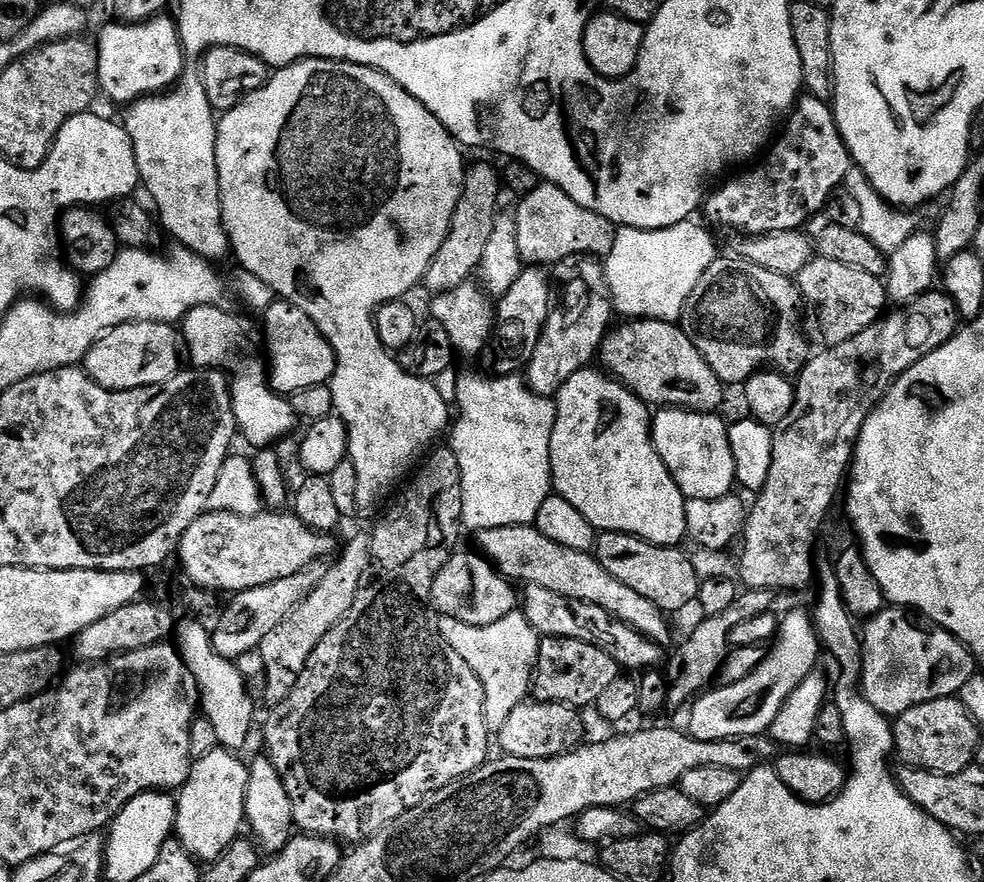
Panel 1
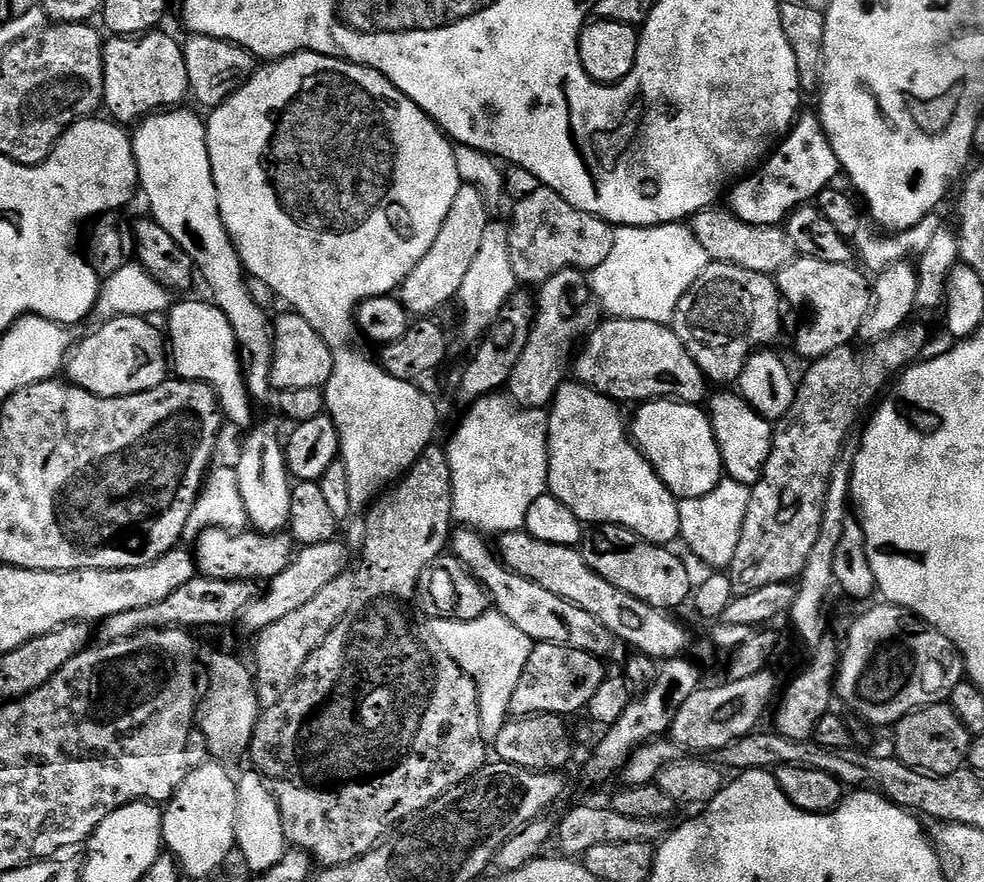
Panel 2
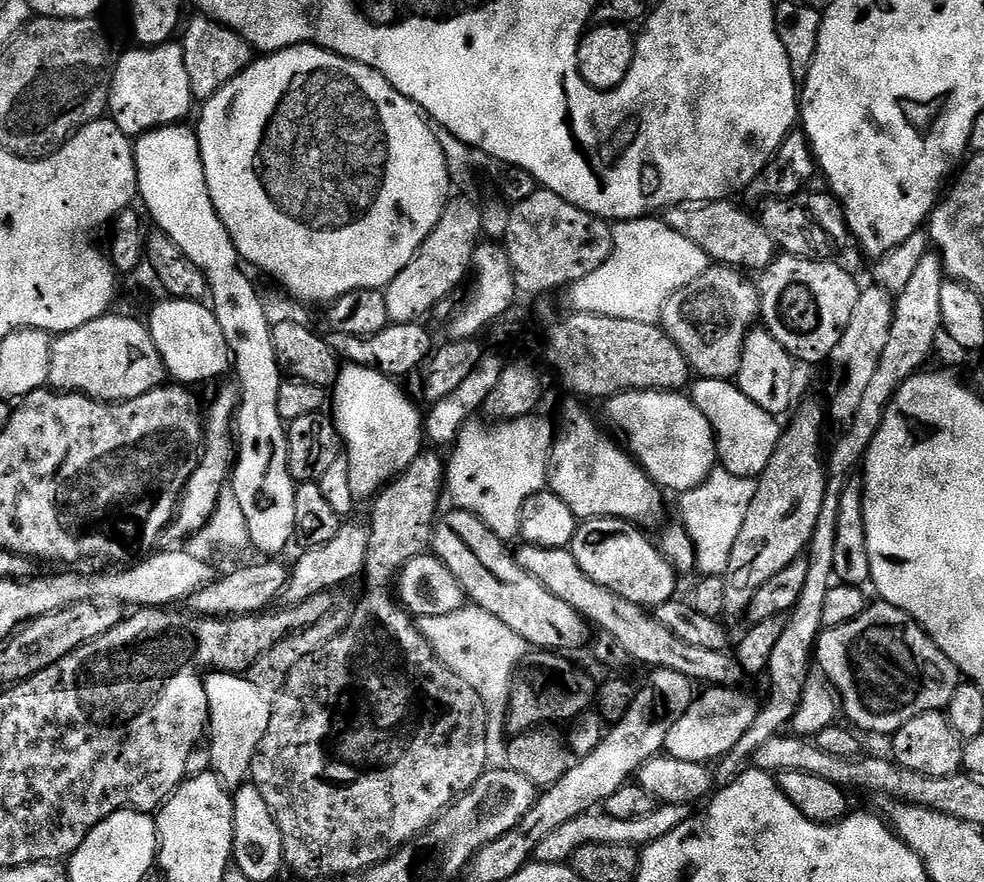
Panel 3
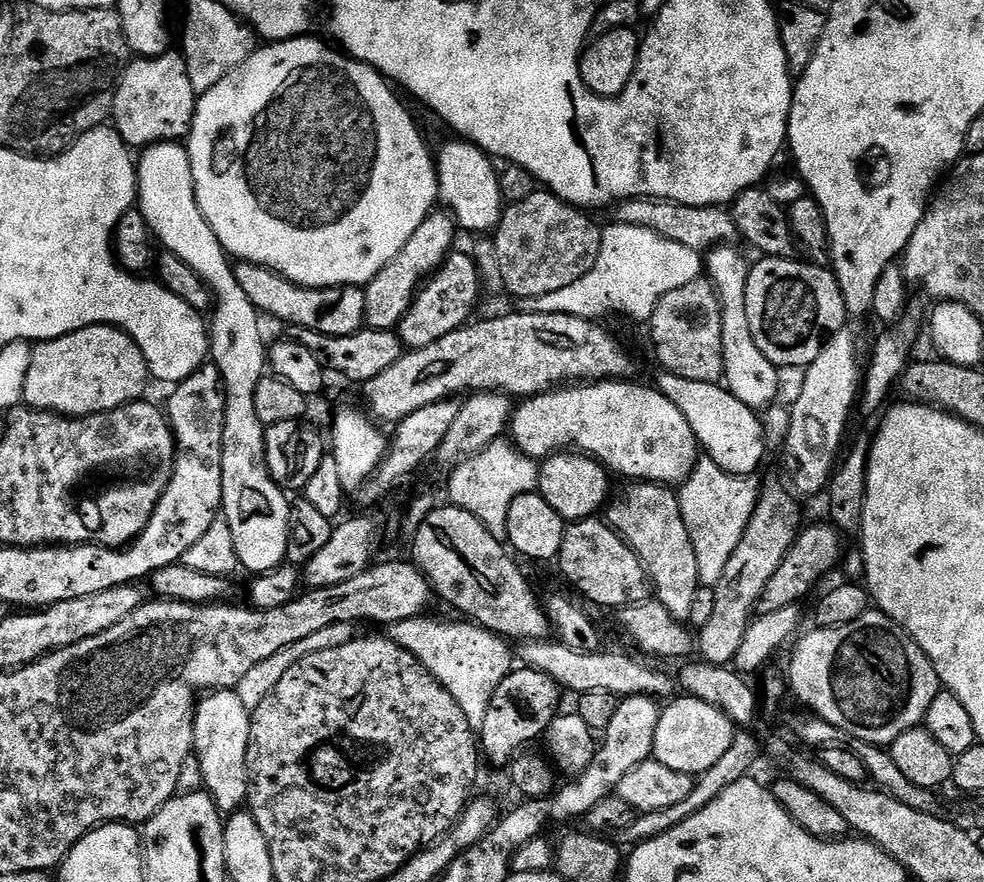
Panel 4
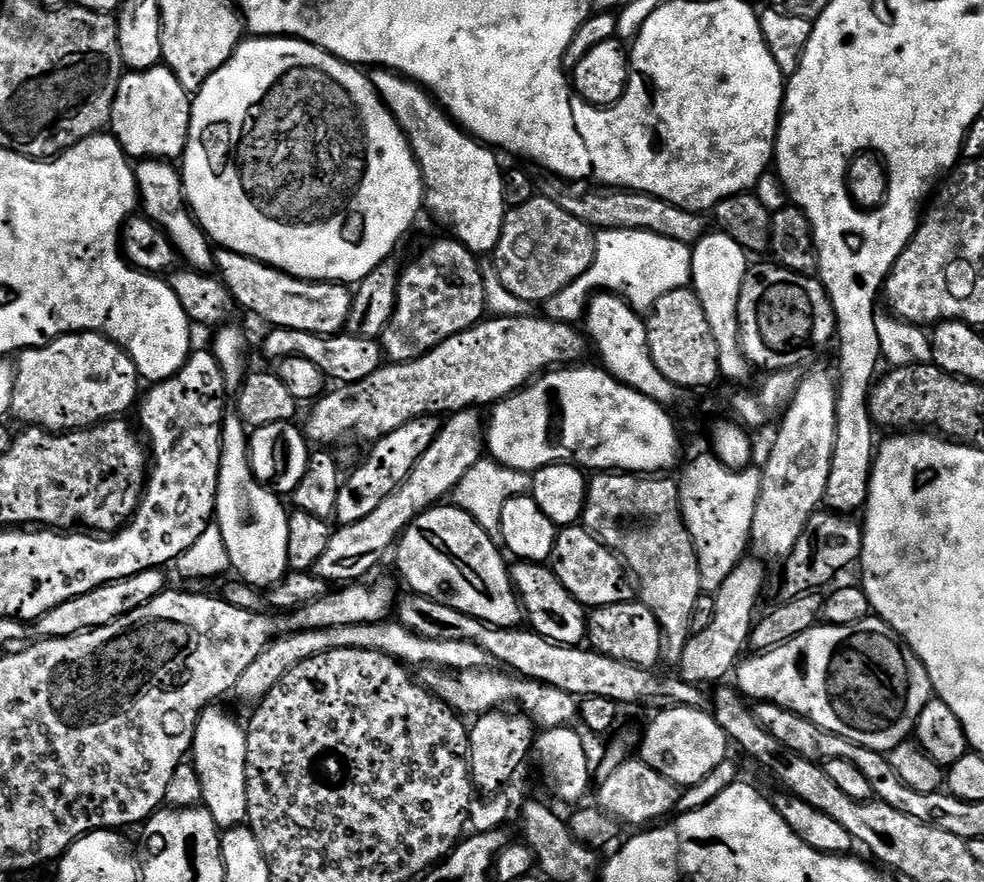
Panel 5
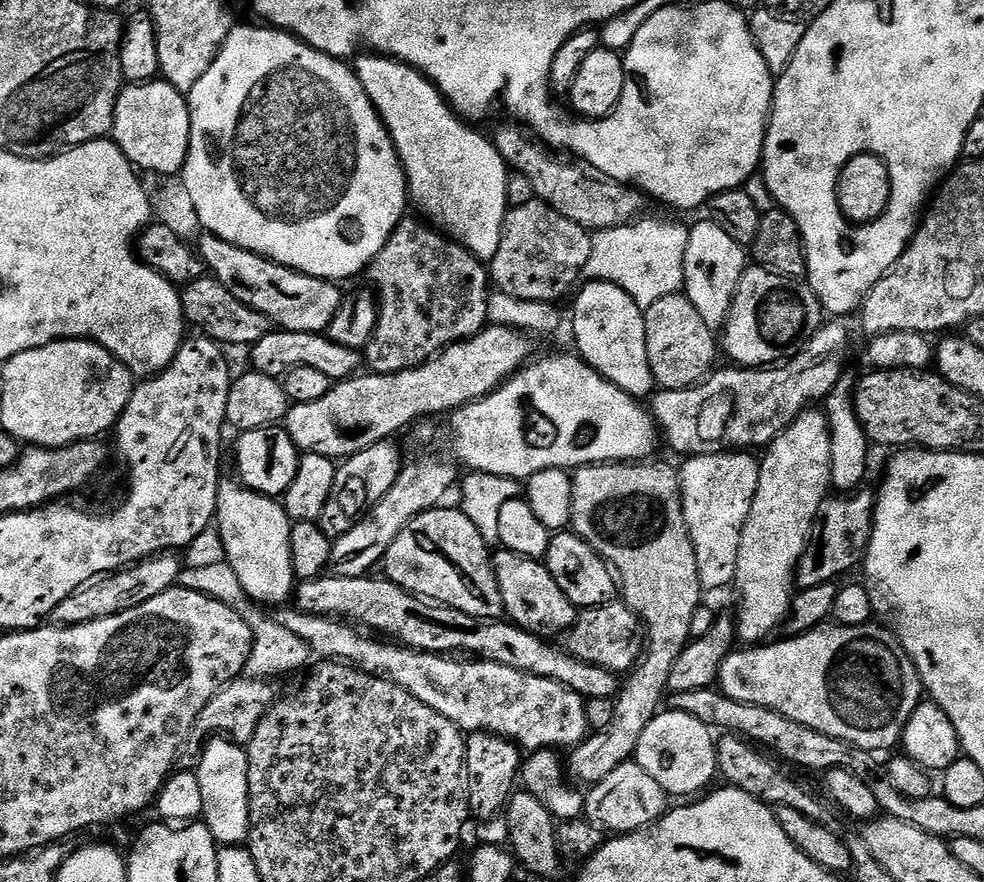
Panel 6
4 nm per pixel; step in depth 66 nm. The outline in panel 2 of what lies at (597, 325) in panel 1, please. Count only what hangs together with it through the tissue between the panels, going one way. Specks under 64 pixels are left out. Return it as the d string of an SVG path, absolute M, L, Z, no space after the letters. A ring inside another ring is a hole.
M567 268L566 270L559 272L556 276L552 277L550 281L551 287L549 287L547 290L544 290L544 291L549 290L549 292L542 293L540 296L540 300L538 296L538 311L535 313L535 316L534 316L535 327L533 327L532 333L530 334L530 342L526 344L526 350L522 352L522 358L518 358L518 366L514 366L514 374L512 375L512 377L510 377L510 379L508 379L508 382L506 385L507 395L510 397L513 404L519 404L520 407L522 408L539 408L541 410L547 409L549 405L551 405L552 401L555 400L556 392L560 388L561 384L565 383L567 376L564 376L564 375L566 375L567 372L569 375L570 361L573 359L573 356L574 356L574 351L572 352L572 343L574 343L575 340L579 338L579 336L580 336L580 339L587 337L588 333L591 332L592 329L596 327L598 323L598 315L596 316L596 312L598 313L598 308L597 308L597 305L593 303L593 301L590 299L589 289L585 287L585 284L586 284L585 277L583 280L583 278L580 276L583 276L583 275L581 275L579 271Z

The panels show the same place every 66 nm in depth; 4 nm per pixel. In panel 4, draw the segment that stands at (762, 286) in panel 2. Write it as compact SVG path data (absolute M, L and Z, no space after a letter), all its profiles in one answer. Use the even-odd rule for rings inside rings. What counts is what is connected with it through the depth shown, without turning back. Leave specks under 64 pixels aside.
M701 278L678 290L670 290L656 303L650 321L652 344L660 359L660 368L694 382L717 383L724 374L722 346L722 314L720 300L712 281Z

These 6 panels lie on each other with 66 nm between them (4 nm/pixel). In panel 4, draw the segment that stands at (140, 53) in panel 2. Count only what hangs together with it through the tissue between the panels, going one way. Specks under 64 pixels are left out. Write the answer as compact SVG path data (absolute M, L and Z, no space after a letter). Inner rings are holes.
M172 55L133 59L133 64L129 68L127 65L119 77L110 120L124 143L133 149L179 141L192 128L198 93L188 77L183 55Z

